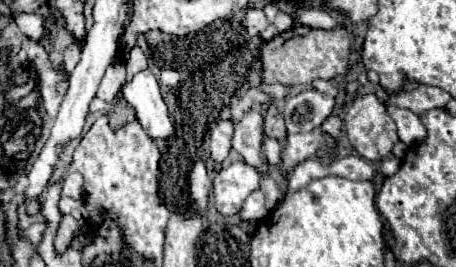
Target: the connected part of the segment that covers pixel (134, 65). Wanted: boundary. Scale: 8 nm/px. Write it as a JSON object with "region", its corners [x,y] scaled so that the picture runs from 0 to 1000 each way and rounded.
{"region":[[[296,172],[296,180],[283,195],[283,225],[274,232],[274,247],[279,247],[279,292],[283,292],[283,300],[287,300],[300,270],[309,270],[309,262],[322,255],[322,217],[318,217],[318,202],[314,202],[314,187],[309,187],[305,172]]]}

